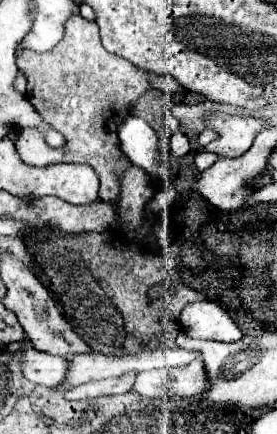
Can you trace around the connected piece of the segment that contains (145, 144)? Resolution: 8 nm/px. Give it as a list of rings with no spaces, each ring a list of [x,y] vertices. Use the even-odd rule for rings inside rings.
[[[127,118],[117,128],[117,136],[121,142],[121,150],[133,164],[145,168],[153,178],[168,180],[170,167],[162,160],[157,160],[157,134],[143,118]]]

